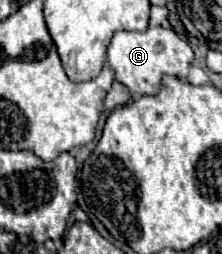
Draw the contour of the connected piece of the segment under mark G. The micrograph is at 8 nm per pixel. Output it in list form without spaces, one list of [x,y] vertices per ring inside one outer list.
[[[148,27],[144,33],[138,31],[114,33],[108,47],[108,61],[116,73],[116,81],[126,85],[132,95],[154,95],[160,91],[162,75],[174,75],[178,79],[186,79],[188,69],[194,61],[194,51],[172,29]]]

